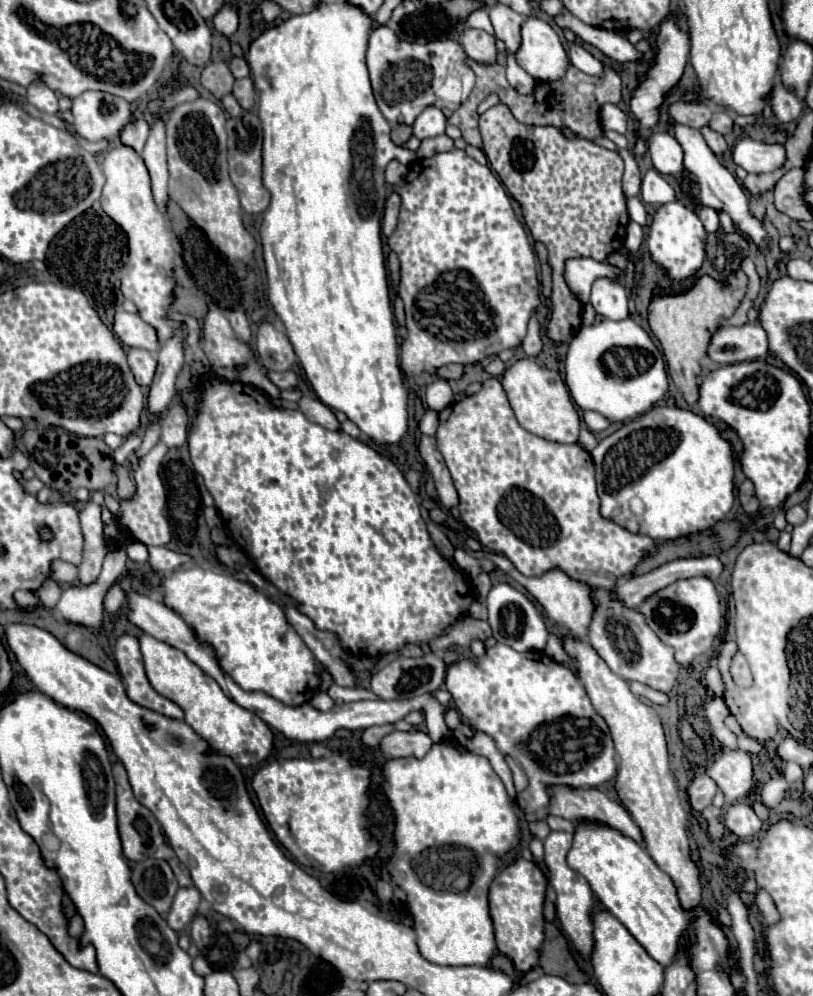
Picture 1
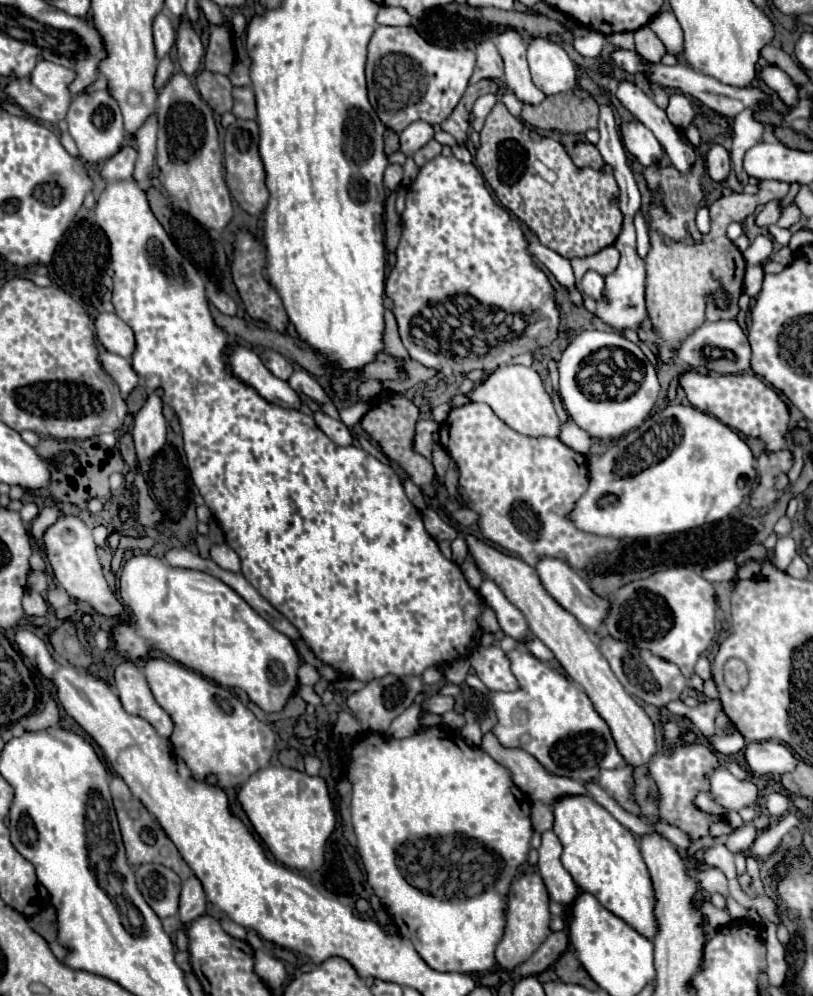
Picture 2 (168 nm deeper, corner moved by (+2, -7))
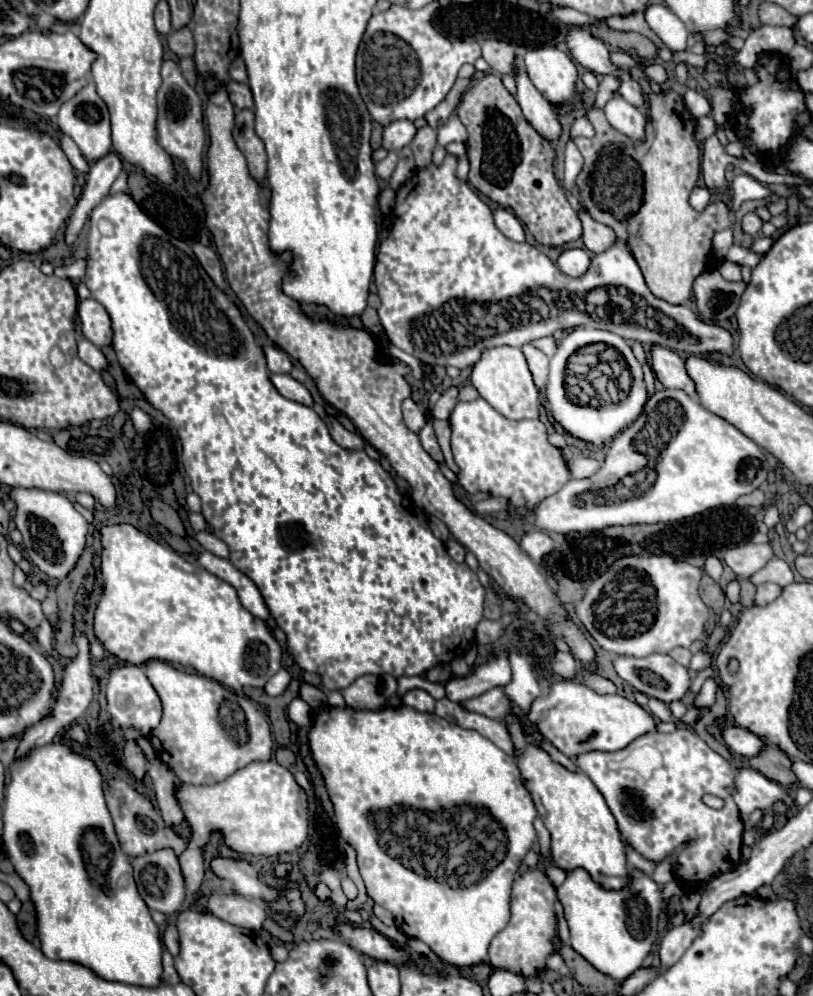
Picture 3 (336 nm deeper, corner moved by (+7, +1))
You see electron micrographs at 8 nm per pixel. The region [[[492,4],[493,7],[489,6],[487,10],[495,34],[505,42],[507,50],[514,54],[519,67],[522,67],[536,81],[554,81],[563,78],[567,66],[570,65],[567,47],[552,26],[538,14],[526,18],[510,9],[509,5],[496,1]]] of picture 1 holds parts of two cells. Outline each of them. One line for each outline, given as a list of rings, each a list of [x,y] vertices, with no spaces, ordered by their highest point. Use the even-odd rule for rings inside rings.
[[[493,1],[492,4],[493,7],[489,6],[487,10],[495,34],[497,38],[505,42],[507,50],[514,54],[520,46],[521,24],[523,24],[526,17],[510,9],[509,5],[496,1]]]
[[[538,14],[527,17],[520,30],[521,42],[514,53],[517,64],[536,81],[563,78],[567,66],[566,43]]]

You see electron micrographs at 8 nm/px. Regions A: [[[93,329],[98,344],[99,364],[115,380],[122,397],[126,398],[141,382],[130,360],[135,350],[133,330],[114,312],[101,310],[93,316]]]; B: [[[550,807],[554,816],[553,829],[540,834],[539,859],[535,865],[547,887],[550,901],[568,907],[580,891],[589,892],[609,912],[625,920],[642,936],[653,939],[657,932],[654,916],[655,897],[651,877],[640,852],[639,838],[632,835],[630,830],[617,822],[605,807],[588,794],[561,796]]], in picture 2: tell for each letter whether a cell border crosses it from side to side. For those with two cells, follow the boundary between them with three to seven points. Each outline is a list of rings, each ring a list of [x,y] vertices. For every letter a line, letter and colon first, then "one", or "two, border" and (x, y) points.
A: two, border (98, 344), (101, 344), (115, 354), (129, 359)
B: two, border (551, 831), (558, 838), (562, 846), (560, 855), (562, 866), (580, 890)

